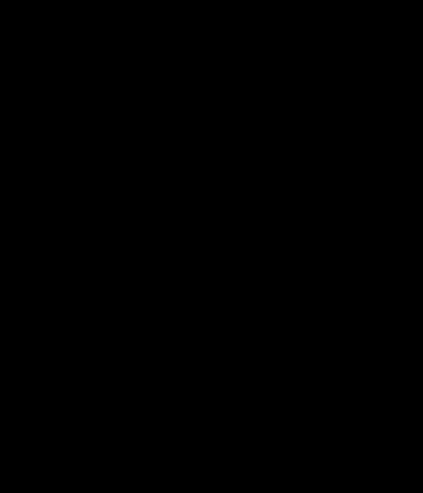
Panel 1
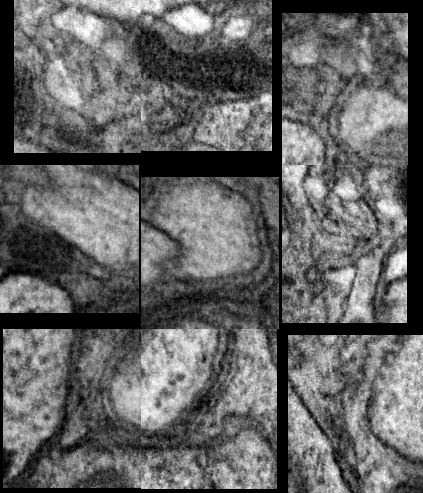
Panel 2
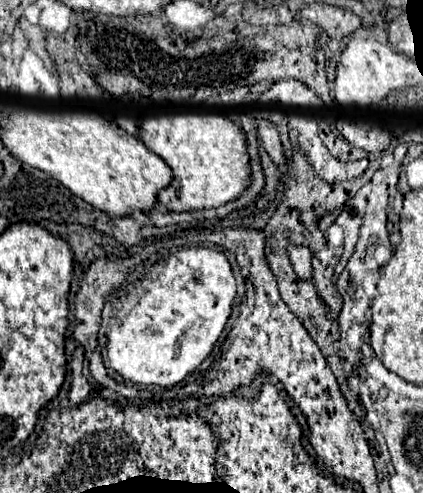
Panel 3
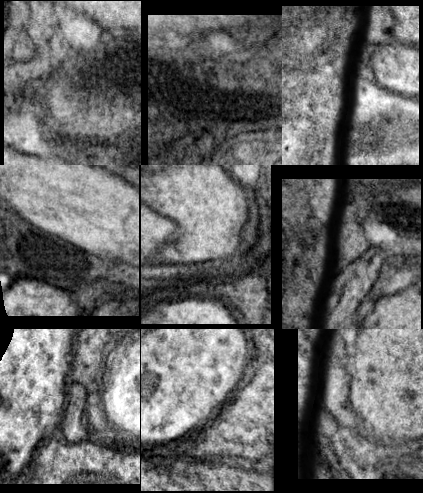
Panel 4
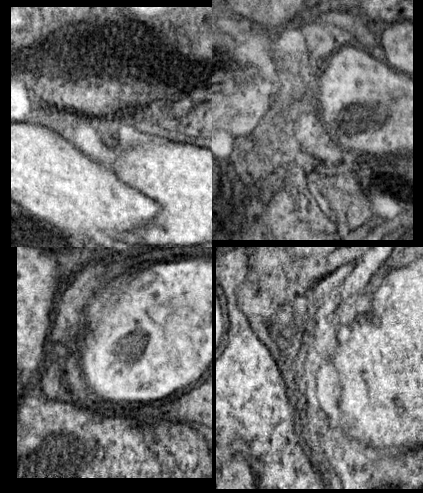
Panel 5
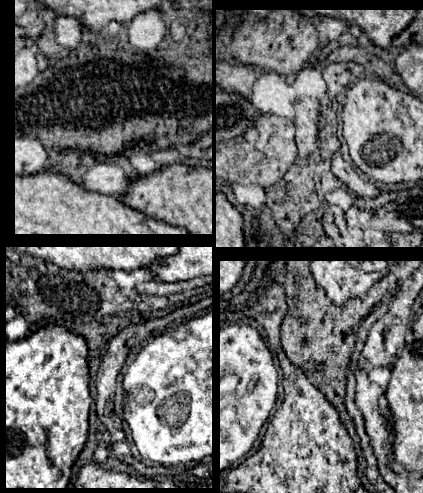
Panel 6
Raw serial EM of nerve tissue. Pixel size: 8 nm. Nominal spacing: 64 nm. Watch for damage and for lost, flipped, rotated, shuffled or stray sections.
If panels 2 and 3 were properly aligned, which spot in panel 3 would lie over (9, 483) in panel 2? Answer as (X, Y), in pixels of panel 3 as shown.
(20, 447)

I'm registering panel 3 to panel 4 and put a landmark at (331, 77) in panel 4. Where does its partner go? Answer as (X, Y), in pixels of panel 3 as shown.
(298, 35)

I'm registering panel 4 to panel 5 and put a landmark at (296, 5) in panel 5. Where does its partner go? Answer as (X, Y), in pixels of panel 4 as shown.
(328, 39)

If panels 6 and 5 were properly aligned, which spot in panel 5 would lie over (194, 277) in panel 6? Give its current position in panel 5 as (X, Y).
(164, 244)

